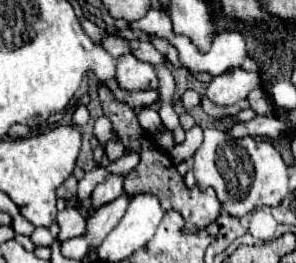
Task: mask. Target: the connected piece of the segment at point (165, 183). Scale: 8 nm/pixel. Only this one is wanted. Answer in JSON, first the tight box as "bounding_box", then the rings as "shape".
{"bounding_box":[99,87,221,233],"shape":[[[99,87],[99,99],[101,99],[101,105],[103,105],[103,115],[109,119],[111,115],[111,125],[113,125],[113,131],[117,133],[117,137],[123,141],[125,149],[127,151],[133,151],[141,157],[139,165],[125,177],[125,183],[123,183],[123,189],[129,197],[137,195],[137,193],[151,193],[155,197],[159,197],[161,201],[161,207],[163,211],[177,211],[181,213],[181,217],[185,219],[185,233],[197,233],[201,229],[205,229],[209,223],[213,223],[217,217],[219,217],[219,211],[221,211],[221,203],[217,201],[217,195],[213,189],[207,189],[207,191],[201,191],[199,187],[193,187],[193,189],[187,189],[185,183],[183,183],[183,177],[175,171],[169,155],[165,151],[161,151],[155,143],[153,143],[153,137],[149,133],[143,131],[143,127],[139,125],[137,121],[137,115],[133,113],[133,109],[121,101],[117,101],[113,97],[113,93],[107,89],[107,87]]]}

